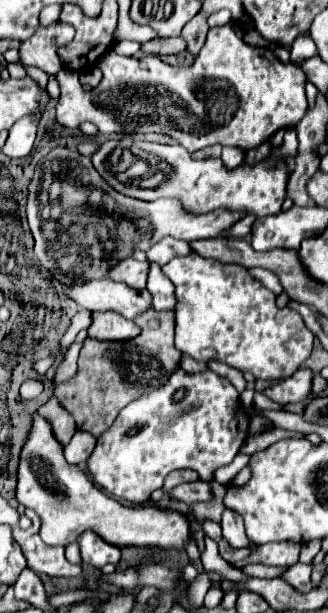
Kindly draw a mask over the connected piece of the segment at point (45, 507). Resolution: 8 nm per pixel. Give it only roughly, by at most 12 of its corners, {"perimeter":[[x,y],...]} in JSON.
{"perimeter":[[34,415],[18,501],[46,545],[86,529],[116,547],[184,549],[176,511],[124,507],[64,461]]}

